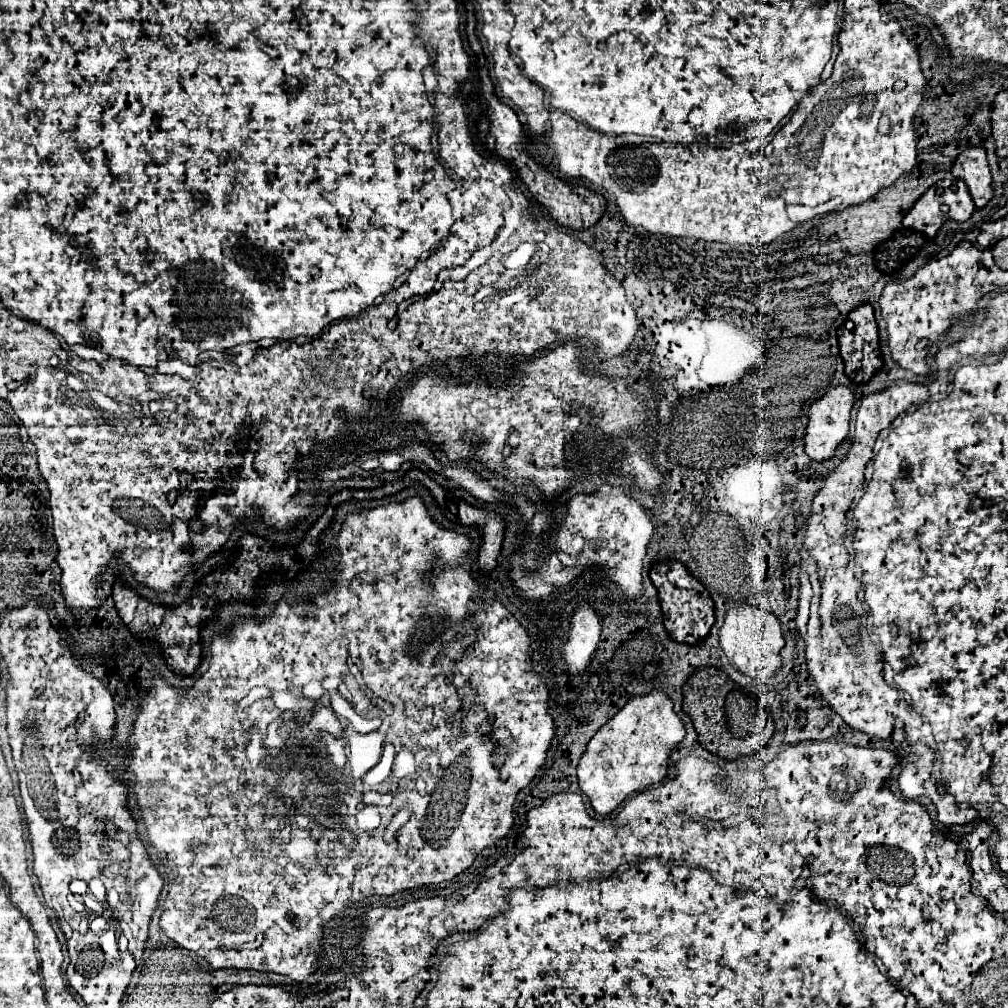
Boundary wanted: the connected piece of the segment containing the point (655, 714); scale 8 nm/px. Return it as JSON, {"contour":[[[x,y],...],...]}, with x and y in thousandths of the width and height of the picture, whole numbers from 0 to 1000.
{"contour":[[[645,686],[641,689],[625,691],[621,699],[615,701],[615,705],[611,705],[611,709],[591,725],[573,755],[573,777],[575,783],[583,789],[589,805],[595,809],[607,807],[623,789],[657,775],[663,767],[663,749],[677,735],[679,729],[679,719],[669,705],[667,693],[661,693],[659,686]]]}

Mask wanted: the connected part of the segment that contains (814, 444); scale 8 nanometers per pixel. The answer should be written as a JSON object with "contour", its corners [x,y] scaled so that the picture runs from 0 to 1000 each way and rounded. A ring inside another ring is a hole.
{"contour":[[[831,382],[819,388],[813,396],[810,396],[802,406],[802,424],[798,430],[798,445],[800,451],[808,457],[815,457],[825,453],[827,445],[839,436],[843,422],[843,406],[847,402],[847,388],[843,384]]]}

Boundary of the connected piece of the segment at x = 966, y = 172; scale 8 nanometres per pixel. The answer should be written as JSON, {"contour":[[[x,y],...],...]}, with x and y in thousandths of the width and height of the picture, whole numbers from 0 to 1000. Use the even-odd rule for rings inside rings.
{"contour":[[[956,146],[944,162],[944,174],[958,180],[970,207],[984,197],[984,174],[976,146]]]}

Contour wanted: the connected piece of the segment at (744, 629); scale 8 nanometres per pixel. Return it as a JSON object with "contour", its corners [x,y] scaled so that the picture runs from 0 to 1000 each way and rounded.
{"contour":[[[736,596],[728,598],[720,606],[720,614],[714,624],[714,642],[718,644],[718,650],[724,654],[728,664],[748,674],[760,674],[766,672],[776,660],[772,648],[778,642],[778,632],[774,626],[774,618],[766,606],[758,606],[752,600]]]}

